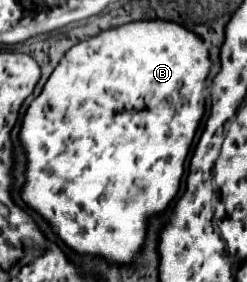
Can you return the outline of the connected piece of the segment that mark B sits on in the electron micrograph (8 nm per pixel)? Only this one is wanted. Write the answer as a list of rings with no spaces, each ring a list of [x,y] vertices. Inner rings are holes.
[[[166,19],[130,21],[130,23],[106,29],[94,37],[88,37],[88,39],[76,43],[72,49],[68,49],[68,53],[64,53],[64,57],[56,65],[56,71],[52,71],[52,75],[48,77],[42,93],[26,109],[26,115],[24,115],[24,121],[20,127],[20,135],[18,135],[22,147],[24,147],[24,153],[26,153],[26,161],[28,161],[26,179],[24,179],[24,185],[20,191],[22,201],[30,209],[40,213],[48,221],[52,231],[72,251],[82,253],[82,255],[102,257],[108,265],[128,265],[128,261],[132,261],[132,257],[136,257],[136,253],[140,253],[140,249],[144,247],[144,237],[148,231],[150,217],[164,213],[180,189],[184,161],[188,157],[192,139],[194,139],[200,119],[204,115],[204,105],[206,105],[204,103],[206,101],[204,87],[206,87],[208,75],[210,75],[210,69],[212,69],[212,63],[210,63],[210,53],[208,53],[208,47],[204,45],[204,39],[198,33],[188,31],[180,23],[166,21]]]

